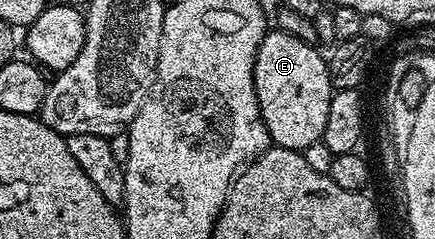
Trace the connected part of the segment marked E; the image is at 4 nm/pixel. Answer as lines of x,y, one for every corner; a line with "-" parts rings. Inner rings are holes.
265,31
254,62
254,86
258,106
268,127
268,139
277,148
302,150
322,139
334,91
329,61
316,44
302,42
294,34

